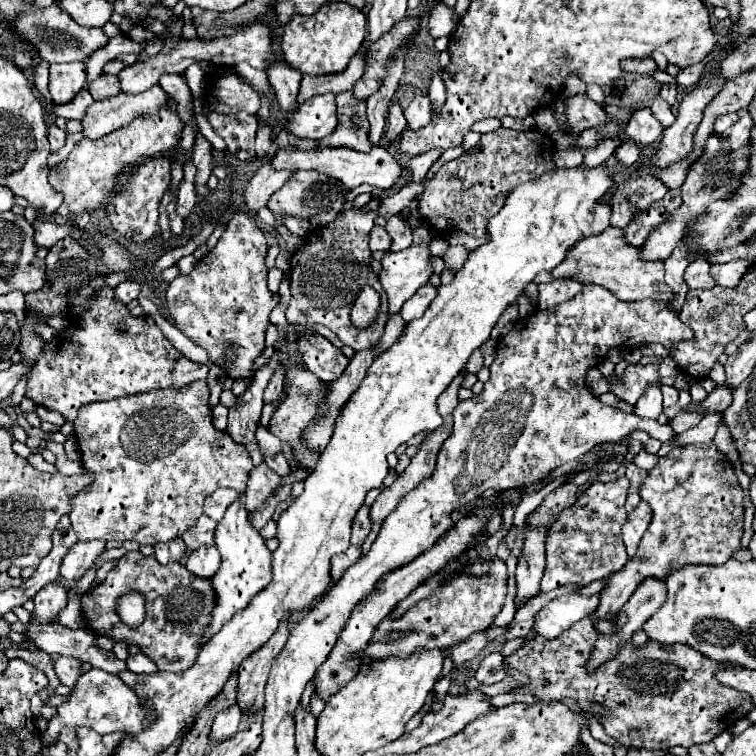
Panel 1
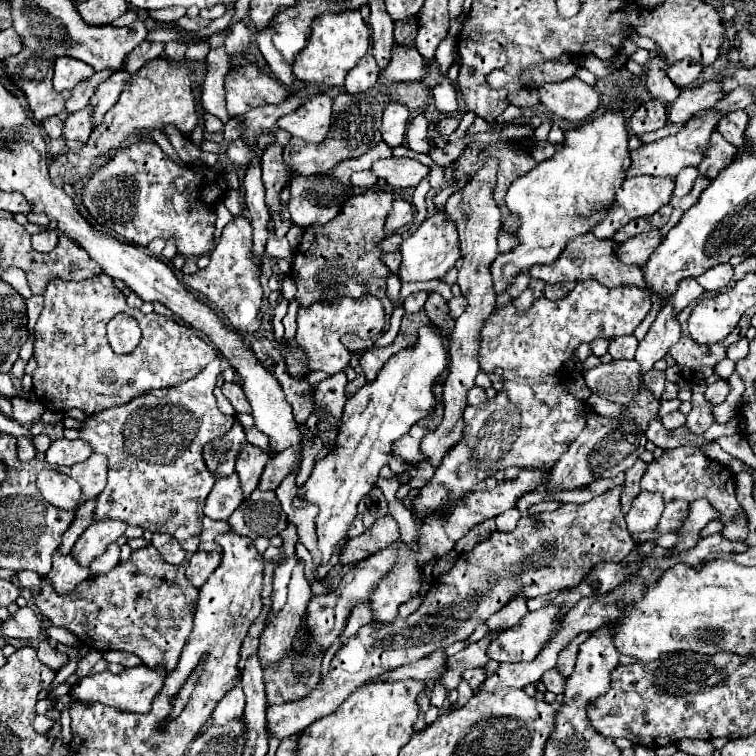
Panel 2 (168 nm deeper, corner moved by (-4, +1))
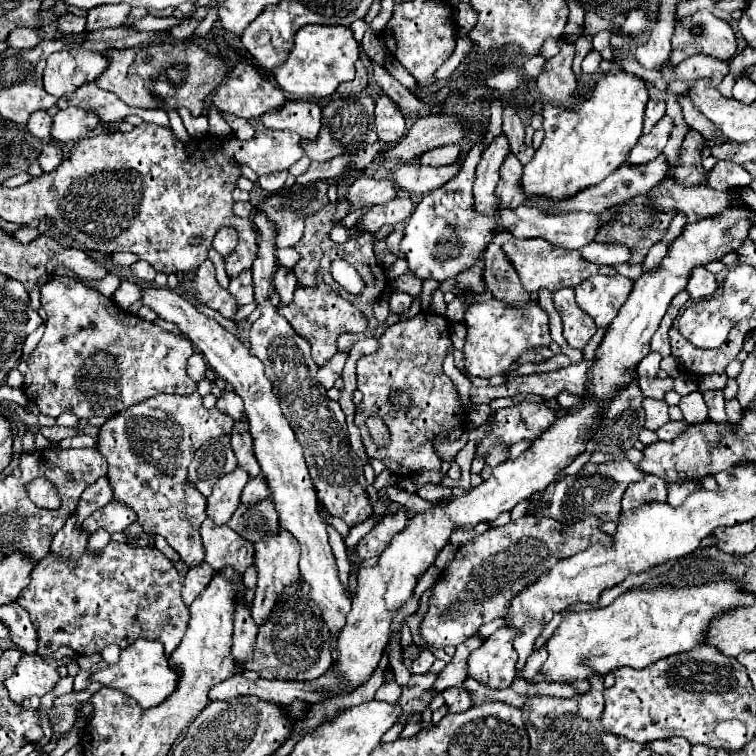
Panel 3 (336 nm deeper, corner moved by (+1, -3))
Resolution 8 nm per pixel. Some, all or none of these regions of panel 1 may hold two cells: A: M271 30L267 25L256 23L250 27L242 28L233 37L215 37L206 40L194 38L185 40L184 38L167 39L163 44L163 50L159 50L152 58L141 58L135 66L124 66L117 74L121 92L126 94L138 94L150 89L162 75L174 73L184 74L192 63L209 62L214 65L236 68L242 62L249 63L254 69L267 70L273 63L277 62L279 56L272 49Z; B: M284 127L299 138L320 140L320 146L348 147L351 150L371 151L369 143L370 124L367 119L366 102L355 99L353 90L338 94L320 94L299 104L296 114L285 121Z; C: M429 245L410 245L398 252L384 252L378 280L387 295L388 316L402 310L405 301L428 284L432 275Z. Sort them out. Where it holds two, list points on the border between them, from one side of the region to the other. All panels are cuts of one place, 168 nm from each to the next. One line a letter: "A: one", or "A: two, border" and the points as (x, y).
A: one
B: two, border (336, 94), (336, 125), (320, 140)
C: one

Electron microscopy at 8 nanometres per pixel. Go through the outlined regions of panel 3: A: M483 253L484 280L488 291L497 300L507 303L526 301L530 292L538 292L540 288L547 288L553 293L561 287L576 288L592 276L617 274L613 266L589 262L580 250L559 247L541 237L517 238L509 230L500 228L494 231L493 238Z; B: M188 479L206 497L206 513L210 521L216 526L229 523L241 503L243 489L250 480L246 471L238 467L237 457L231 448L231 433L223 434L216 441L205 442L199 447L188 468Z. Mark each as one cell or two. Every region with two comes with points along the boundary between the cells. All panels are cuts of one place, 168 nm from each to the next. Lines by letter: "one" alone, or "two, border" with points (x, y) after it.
A: two, border (514, 237), (509, 238), (502, 247), (522, 287), (528, 293)
B: two, border (238, 467), (229, 473), (225, 473), (214, 484), (210, 494), (206, 497)

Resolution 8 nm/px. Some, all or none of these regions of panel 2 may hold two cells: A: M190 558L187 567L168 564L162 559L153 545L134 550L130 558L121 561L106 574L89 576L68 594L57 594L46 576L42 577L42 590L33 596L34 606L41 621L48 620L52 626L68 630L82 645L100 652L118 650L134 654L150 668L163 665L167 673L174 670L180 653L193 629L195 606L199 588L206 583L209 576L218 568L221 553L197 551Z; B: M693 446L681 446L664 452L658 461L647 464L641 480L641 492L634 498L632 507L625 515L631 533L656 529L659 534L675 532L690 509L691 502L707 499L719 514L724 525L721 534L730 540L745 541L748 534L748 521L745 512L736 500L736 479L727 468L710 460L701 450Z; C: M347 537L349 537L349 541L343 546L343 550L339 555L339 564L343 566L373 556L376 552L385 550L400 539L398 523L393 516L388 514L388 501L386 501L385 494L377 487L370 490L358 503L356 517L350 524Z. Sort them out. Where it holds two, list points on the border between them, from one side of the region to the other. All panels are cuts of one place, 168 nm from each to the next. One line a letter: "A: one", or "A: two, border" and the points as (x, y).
A: two, border (185, 567), (185, 577), (198, 589)
B: two, border (641, 490), (657, 491), (662, 496), (664, 507), (656, 528)
C: two, border (387, 514), (385, 513), (379, 517), (362, 533), (349, 538)

